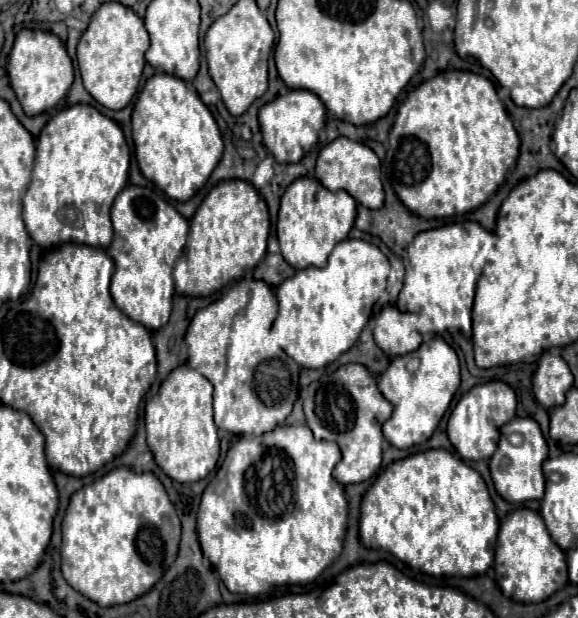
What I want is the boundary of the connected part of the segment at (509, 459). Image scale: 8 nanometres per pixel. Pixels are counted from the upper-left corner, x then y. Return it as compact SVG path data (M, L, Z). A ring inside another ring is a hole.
M514 417L500 429L498 449L490 457L490 473L494 487L508 503L522 503L542 499L544 495L544 473L542 463L548 457L548 445L540 431L540 425L532 417Z

